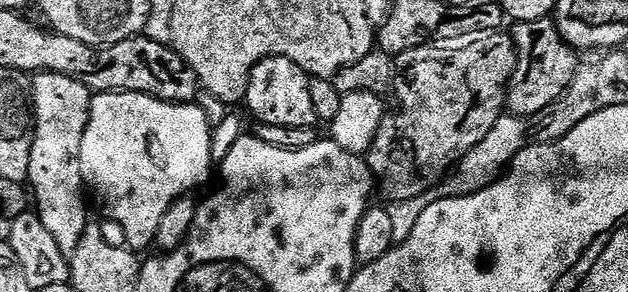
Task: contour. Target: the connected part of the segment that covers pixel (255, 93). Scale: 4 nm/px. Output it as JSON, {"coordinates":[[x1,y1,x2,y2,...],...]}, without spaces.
{"coordinates":[[280,56,265,58,257,62,257,66,253,66,245,107,256,116,259,124,315,128,320,121,313,106,313,97,309,94,311,82,312,77,308,76,305,70,301,70,297,62]]}

